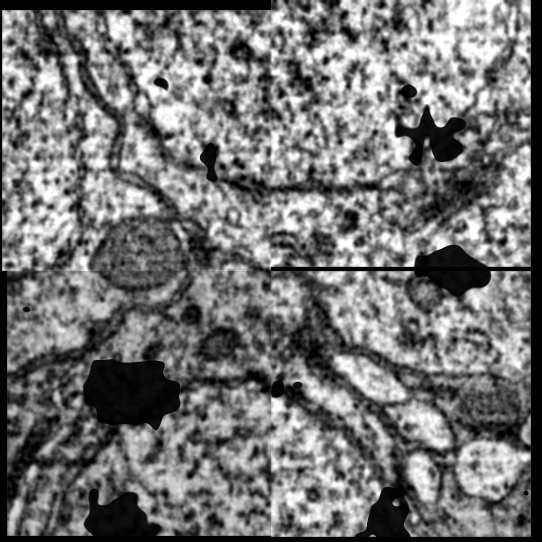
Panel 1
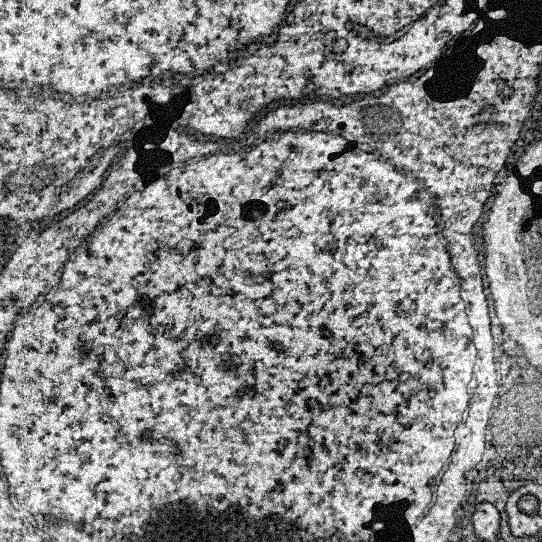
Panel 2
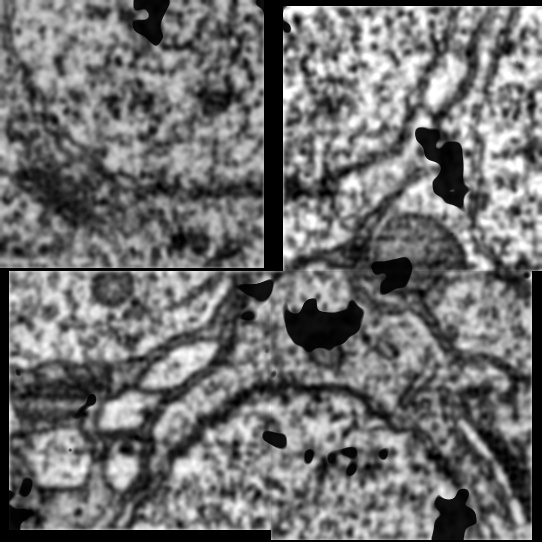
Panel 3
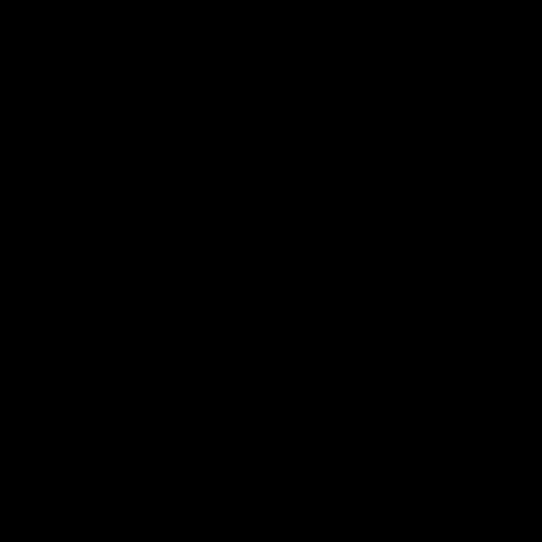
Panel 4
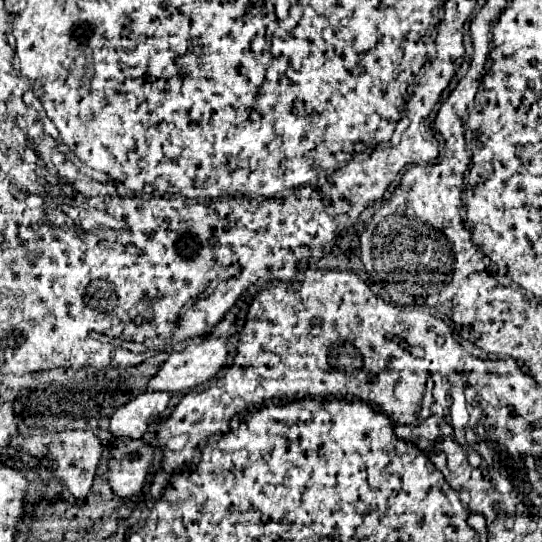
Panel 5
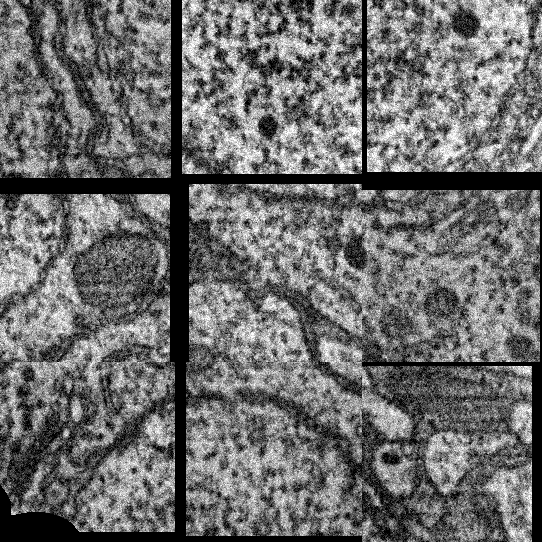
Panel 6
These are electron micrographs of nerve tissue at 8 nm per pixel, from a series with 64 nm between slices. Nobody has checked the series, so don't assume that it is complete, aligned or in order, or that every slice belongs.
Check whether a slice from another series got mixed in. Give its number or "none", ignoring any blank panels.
2

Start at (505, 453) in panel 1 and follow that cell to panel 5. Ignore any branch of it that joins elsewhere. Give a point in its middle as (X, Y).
(75, 454)

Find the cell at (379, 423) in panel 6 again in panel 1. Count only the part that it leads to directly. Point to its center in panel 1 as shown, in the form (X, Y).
(418, 421)

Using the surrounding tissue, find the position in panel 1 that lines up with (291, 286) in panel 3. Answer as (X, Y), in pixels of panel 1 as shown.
(247, 282)

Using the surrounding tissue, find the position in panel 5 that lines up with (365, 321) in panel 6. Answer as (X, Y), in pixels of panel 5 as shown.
(173, 312)

